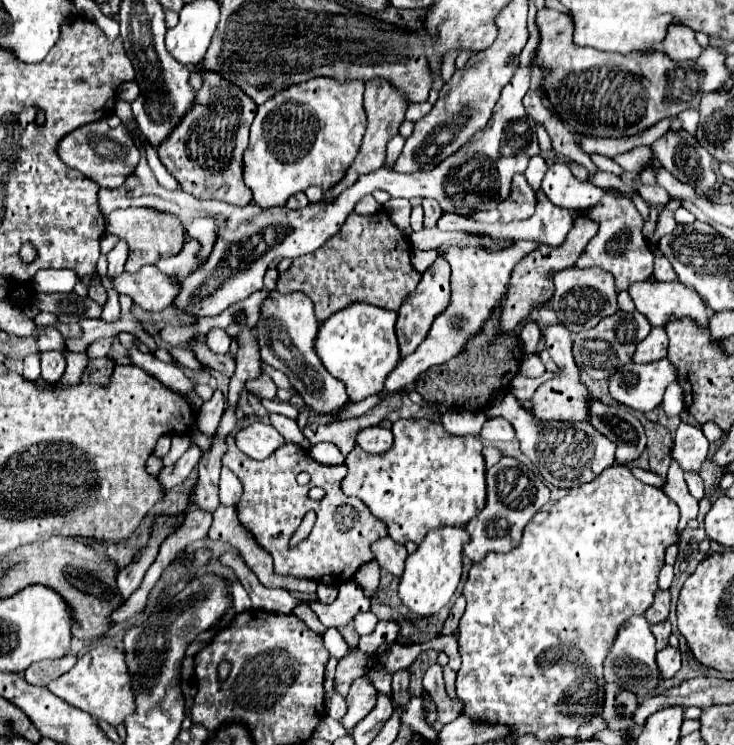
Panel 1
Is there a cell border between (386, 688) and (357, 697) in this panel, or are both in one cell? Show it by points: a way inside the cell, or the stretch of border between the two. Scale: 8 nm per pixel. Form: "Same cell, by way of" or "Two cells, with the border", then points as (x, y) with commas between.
Two cells, with the border (365, 674), (375, 684), (376, 690), (379, 693)

